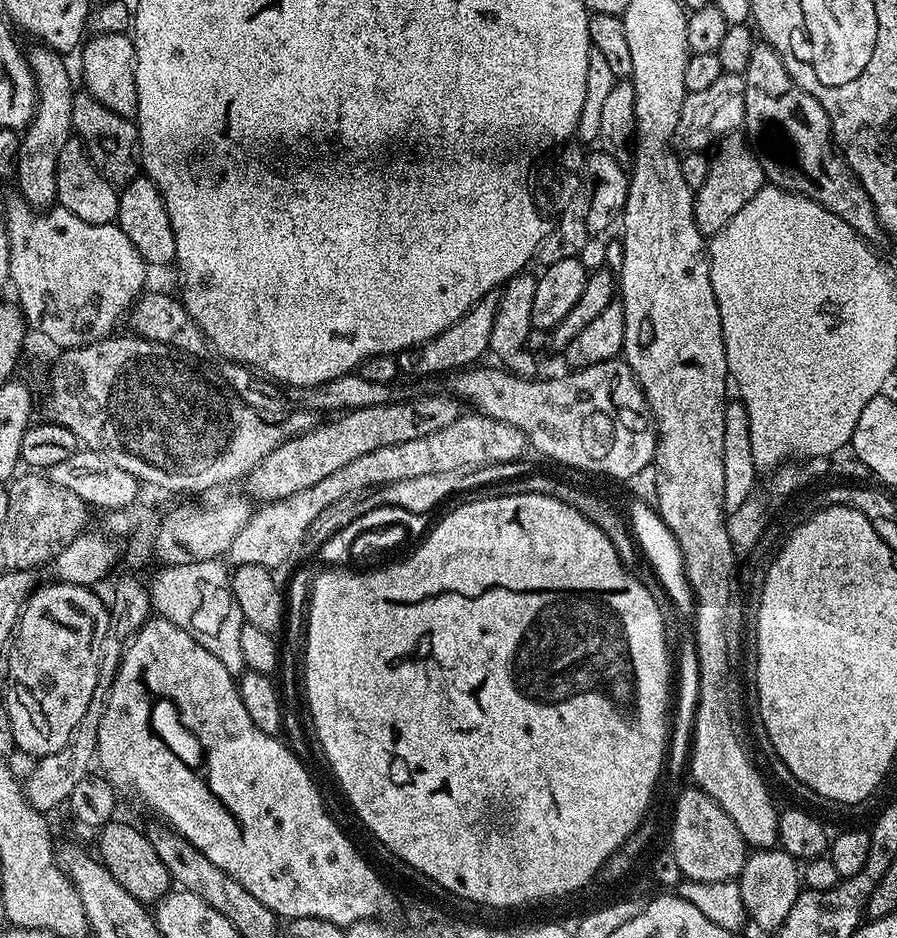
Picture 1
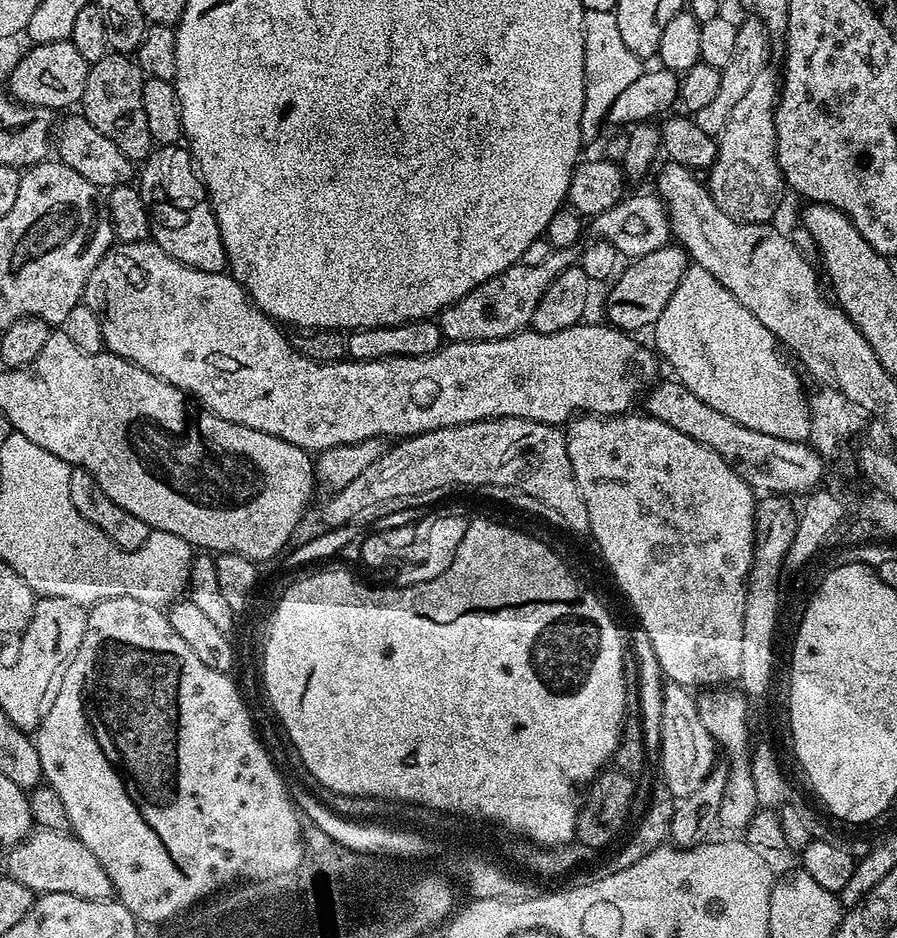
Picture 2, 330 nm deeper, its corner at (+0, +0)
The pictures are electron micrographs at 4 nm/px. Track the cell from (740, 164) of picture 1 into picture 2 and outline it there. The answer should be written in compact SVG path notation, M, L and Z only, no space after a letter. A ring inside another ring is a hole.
M669 242L650 254L635 257L629 264L632 265L611 281L612 289L608 292L608 305L604 312L608 315L606 320L611 327L636 334L639 328L648 330L655 325L662 310L666 310L666 302L670 302L670 294L678 290L678 282L682 282L682 274L686 274L690 261L683 248Z

